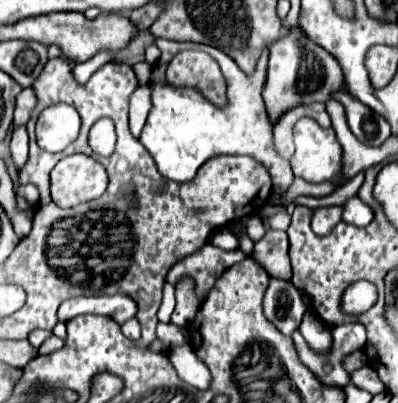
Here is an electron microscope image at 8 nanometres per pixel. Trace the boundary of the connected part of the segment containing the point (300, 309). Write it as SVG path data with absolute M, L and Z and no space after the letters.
M272 278L264 298L266 318L284 336L292 336L292 332L298 330L304 312L306 312L306 306L302 304L300 292L288 280Z

